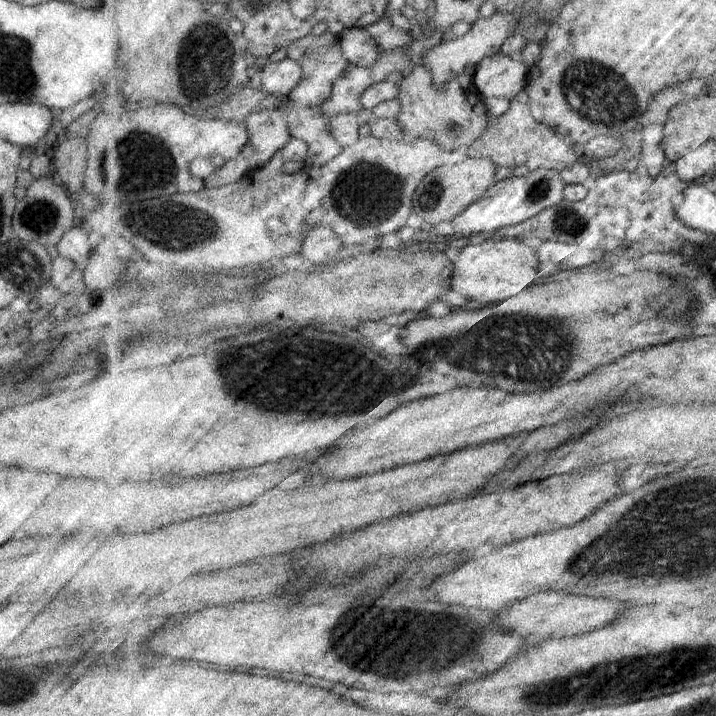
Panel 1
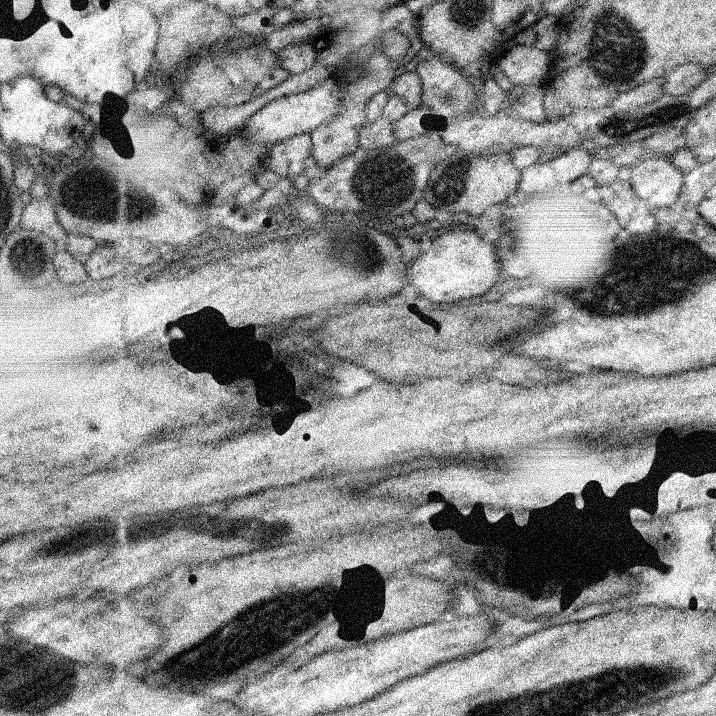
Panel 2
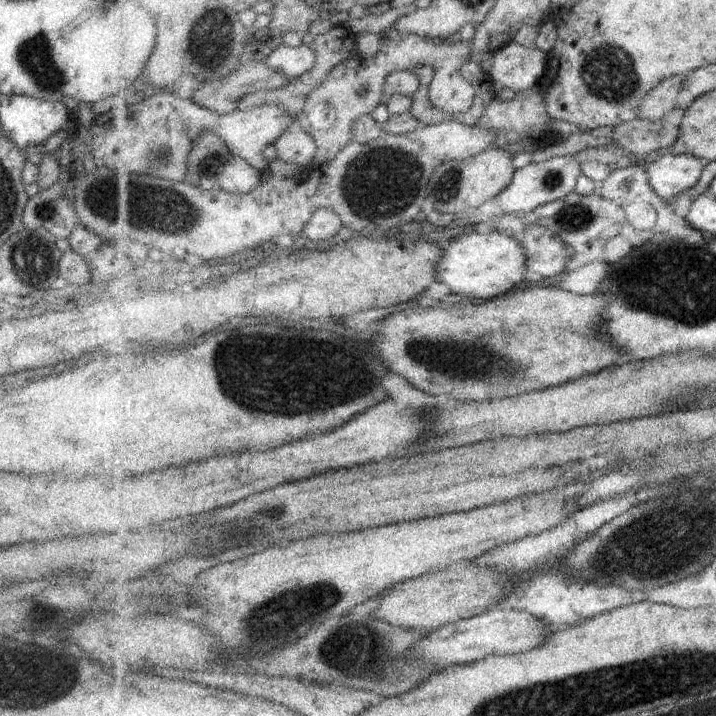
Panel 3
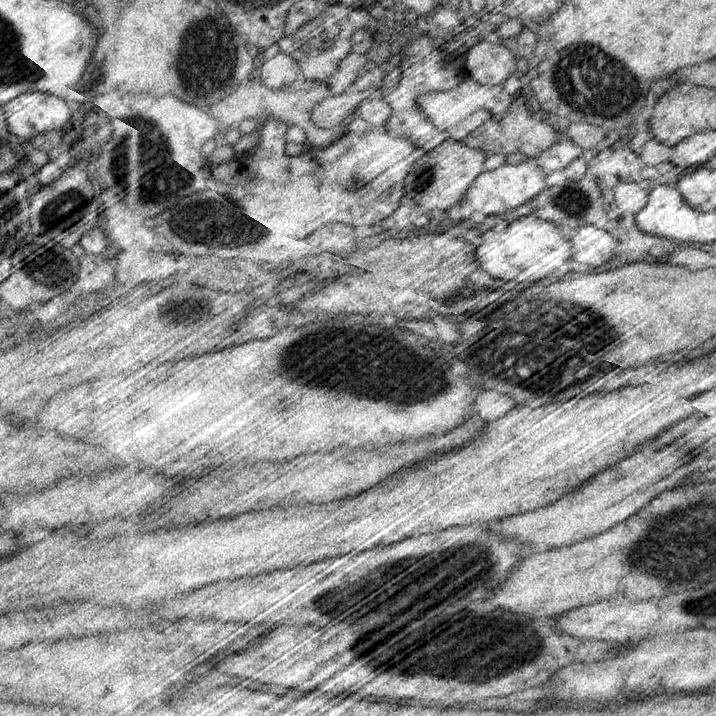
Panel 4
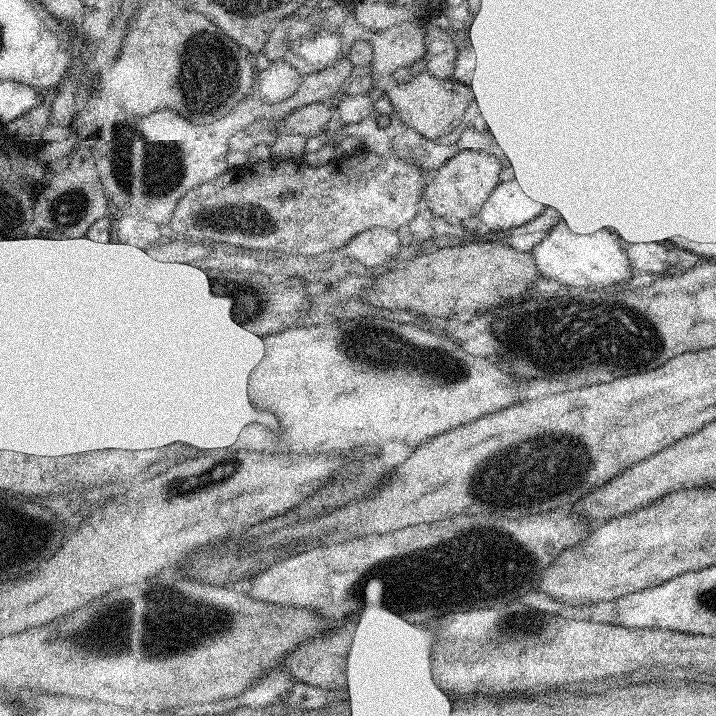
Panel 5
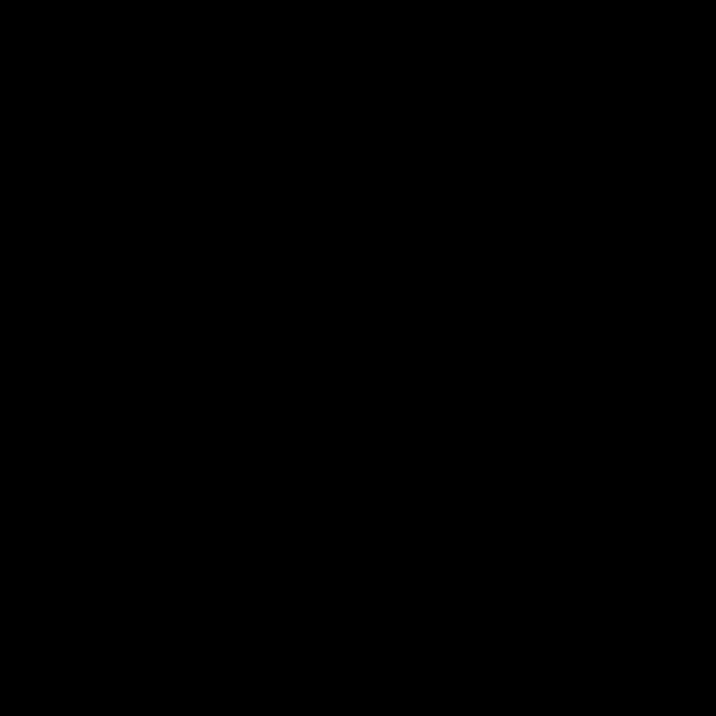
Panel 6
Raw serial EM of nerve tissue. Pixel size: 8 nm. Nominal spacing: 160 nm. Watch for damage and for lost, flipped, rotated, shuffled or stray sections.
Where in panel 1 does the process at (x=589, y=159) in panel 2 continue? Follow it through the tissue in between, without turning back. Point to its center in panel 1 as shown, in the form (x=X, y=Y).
(x=510, y=203)

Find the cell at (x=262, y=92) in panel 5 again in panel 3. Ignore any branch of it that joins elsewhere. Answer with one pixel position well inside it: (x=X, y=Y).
(x=294, y=62)

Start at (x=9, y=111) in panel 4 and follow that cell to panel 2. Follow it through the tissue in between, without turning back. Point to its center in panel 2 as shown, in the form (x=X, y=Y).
(x=24, y=118)

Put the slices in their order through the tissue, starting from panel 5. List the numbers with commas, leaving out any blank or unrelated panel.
5, 4, 1, 3, 2

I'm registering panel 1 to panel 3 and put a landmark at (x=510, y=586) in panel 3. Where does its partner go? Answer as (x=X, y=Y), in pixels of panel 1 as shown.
(x=520, y=577)

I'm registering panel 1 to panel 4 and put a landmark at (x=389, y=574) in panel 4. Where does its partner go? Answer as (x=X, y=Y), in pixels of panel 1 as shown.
(x=387, y=559)

